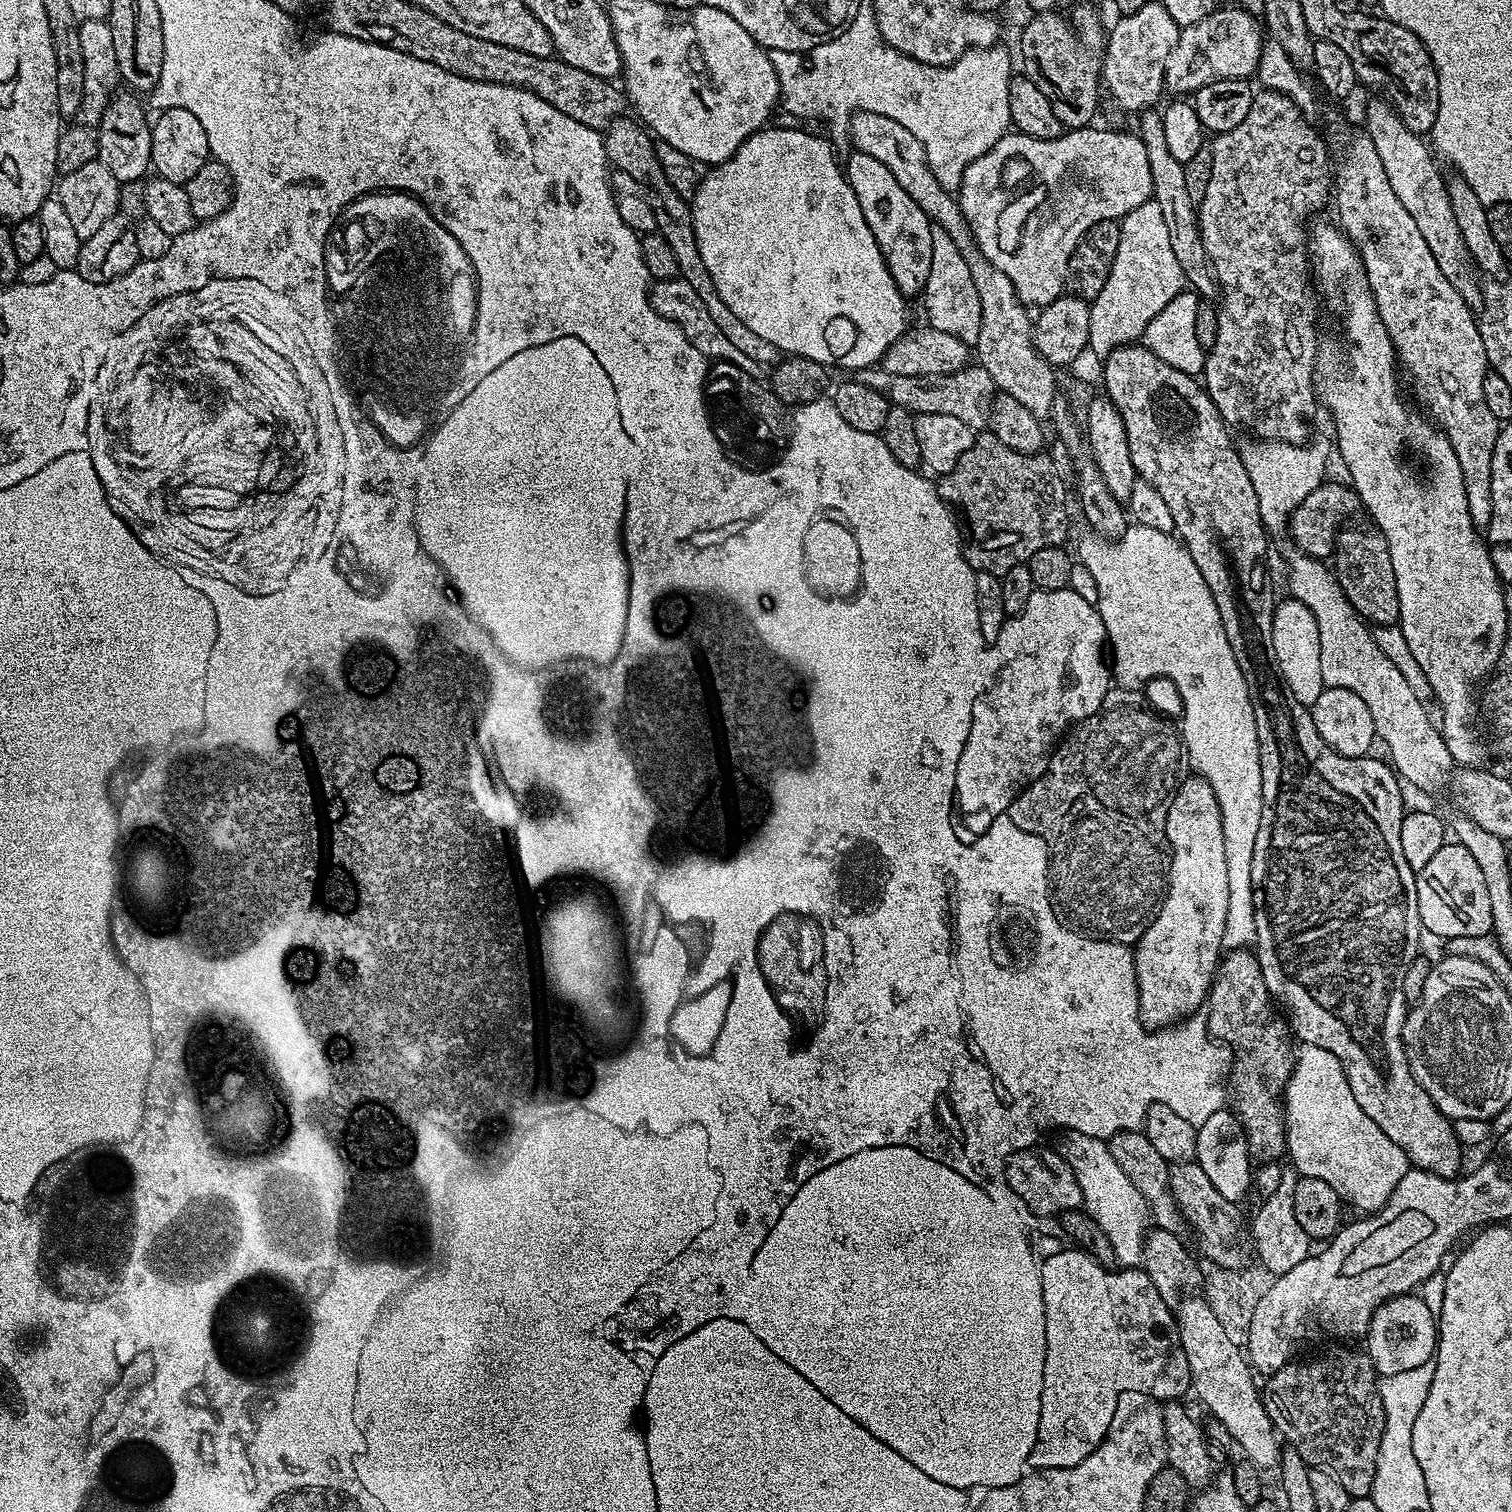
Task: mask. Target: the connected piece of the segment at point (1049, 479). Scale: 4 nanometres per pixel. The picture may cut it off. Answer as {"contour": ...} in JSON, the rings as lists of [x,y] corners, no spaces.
{"contour":[[[984,430],[973,439],[970,450],[962,454],[954,470],[939,477],[940,497],[951,510],[960,530],[964,557],[972,571],[1002,577],[1006,570],[1027,564],[1028,559],[1046,546],[1061,547],[1068,536],[1068,508],[1064,505],[1064,484],[1056,464],[1045,454],[1026,454],[1010,450],[991,431]]]}

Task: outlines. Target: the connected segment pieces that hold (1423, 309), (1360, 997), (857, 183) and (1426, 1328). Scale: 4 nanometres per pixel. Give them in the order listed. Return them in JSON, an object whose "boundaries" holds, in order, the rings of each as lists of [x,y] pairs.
{"boundaries":[[[[1336,124],[1332,128],[1332,134],[1336,138],[1338,150],[1336,154],[1335,148],[1334,154],[1334,204],[1336,200],[1336,212],[1340,215],[1339,227],[1360,255],[1376,313],[1378,318],[1382,318],[1382,326],[1386,326],[1386,334],[1390,334],[1399,367],[1408,371],[1412,388],[1416,391],[1417,398],[1424,403],[1423,411],[1430,414],[1431,419],[1446,433],[1450,446],[1454,446],[1454,454],[1458,454],[1462,478],[1466,482],[1470,514],[1477,528],[1487,529],[1492,517],[1490,458],[1494,458],[1494,442],[1502,424],[1494,418],[1494,414],[1490,414],[1486,398],[1482,398],[1482,382],[1490,369],[1477,317],[1473,309],[1466,306],[1462,294],[1450,286],[1450,278],[1442,274],[1442,269],[1430,246],[1426,246],[1422,239],[1414,218],[1410,218],[1409,212],[1402,207],[1402,201],[1394,194],[1390,178],[1386,178],[1386,170],[1382,170],[1382,158],[1378,158],[1378,150],[1374,150],[1374,142],[1367,131],[1360,129],[1359,132],[1348,124]]],[[[1140,342],[1122,345],[1120,348],[1113,350],[1112,353],[1104,358],[1104,378],[1102,381],[1103,391],[1114,402],[1114,406],[1118,406],[1118,410],[1122,414],[1122,418],[1126,422],[1126,438],[1130,442],[1130,458],[1134,458],[1134,470],[1137,477],[1146,482],[1150,482],[1150,486],[1154,486],[1154,490],[1158,490],[1158,494],[1162,494],[1162,499],[1166,501],[1166,506],[1170,506],[1170,515],[1174,517],[1174,526],[1176,527],[1175,535],[1188,547],[1190,558],[1194,558],[1194,562],[1198,566],[1198,570],[1202,570],[1202,578],[1206,578],[1206,586],[1210,586],[1210,594],[1214,594],[1214,602],[1218,606],[1218,614],[1222,618],[1222,630],[1226,630],[1226,638],[1230,642],[1230,650],[1234,650],[1234,658],[1238,658],[1238,670],[1242,670],[1242,678],[1246,678],[1246,686],[1250,690],[1250,698],[1254,706],[1254,718],[1258,726],[1258,754],[1260,755],[1260,765],[1262,766],[1262,823],[1258,826],[1258,838],[1254,841],[1254,863],[1250,870],[1252,878],[1252,885],[1254,886],[1254,906],[1256,913],[1254,914],[1254,922],[1256,923],[1256,942],[1254,951],[1256,953],[1256,961],[1260,964],[1262,970],[1262,978],[1266,982],[1266,990],[1269,997],[1283,1011],[1286,1013],[1286,1019],[1290,1025],[1291,1031],[1294,1033],[1297,1041],[1313,1044],[1314,1046],[1322,1046],[1322,1050],[1330,1050],[1330,1054],[1334,1054],[1338,1058],[1338,1062],[1342,1062],[1346,1078],[1350,1082],[1350,1090],[1354,1094],[1354,1099],[1358,1101],[1358,1106],[1362,1106],[1362,1111],[1366,1113],[1366,1118],[1370,1118],[1370,1122],[1374,1122],[1374,1126],[1378,1126],[1378,1130],[1382,1130],[1382,1134],[1386,1134],[1386,1138],[1390,1138],[1390,1142],[1394,1142],[1394,1146],[1398,1146],[1406,1154],[1409,1165],[1414,1168],[1421,1168],[1427,1172],[1433,1172],[1439,1176],[1447,1176],[1449,1178],[1455,1177],[1461,1171],[1460,1168],[1460,1152],[1462,1152],[1462,1145],[1459,1138],[1455,1134],[1453,1128],[1453,1121],[1444,1116],[1436,1108],[1436,1104],[1430,1098],[1430,1094],[1426,1094],[1426,1090],[1422,1090],[1420,1083],[1413,1078],[1412,1071],[1408,1065],[1408,1059],[1404,1053],[1404,1044],[1402,1042],[1402,1030],[1404,1029],[1404,1018],[1408,1015],[1409,1005],[1404,1002],[1404,995],[1402,994],[1402,978],[1406,978],[1406,970],[1410,967],[1410,962],[1414,962],[1414,958],[1421,951],[1420,936],[1422,937],[1422,925],[1420,923],[1420,915],[1418,914],[1418,894],[1416,893],[1416,873],[1412,871],[1410,862],[1406,862],[1406,857],[1402,855],[1402,818],[1406,811],[1404,805],[1404,796],[1400,793],[1401,781],[1398,779],[1396,769],[1387,759],[1379,760],[1376,754],[1369,754],[1366,756],[1359,756],[1358,758],[1346,758],[1342,754],[1338,754],[1330,746],[1326,746],[1326,742],[1322,738],[1322,734],[1318,734],[1318,730],[1314,726],[1314,718],[1310,708],[1301,704],[1298,700],[1291,696],[1290,687],[1283,678],[1280,668],[1277,664],[1274,638],[1272,637],[1272,615],[1274,609],[1274,599],[1272,600],[1272,592],[1264,585],[1264,555],[1268,552],[1268,540],[1266,529],[1260,511],[1258,510],[1258,494],[1254,494],[1254,482],[1250,482],[1250,474],[1246,474],[1246,466],[1242,466],[1242,458],[1240,457],[1239,447],[1234,443],[1232,445],[1233,433],[1230,431],[1229,425],[1224,423],[1224,419],[1218,414],[1218,410],[1214,406],[1214,402],[1208,397],[1208,392],[1204,388],[1203,383],[1195,376],[1188,376],[1182,370],[1175,369],[1169,363],[1162,361],[1156,354],[1152,354],[1150,350],[1142,345]]],[[[853,151],[851,155],[848,164],[846,160],[846,175],[862,206],[862,214],[866,214],[866,226],[870,226],[870,234],[874,234],[882,250],[890,278],[894,278],[905,298],[919,297],[929,277],[933,222],[918,206],[918,202],[914,202],[914,198],[902,190],[894,174],[890,174],[890,170],[886,170],[878,158],[870,158],[870,154],[858,151]]],[[[1405,1294],[1387,1300],[1372,1316],[1366,1337],[1366,1351],[1380,1376],[1402,1374],[1433,1359],[1438,1339],[1438,1316],[1420,1294]]]]}

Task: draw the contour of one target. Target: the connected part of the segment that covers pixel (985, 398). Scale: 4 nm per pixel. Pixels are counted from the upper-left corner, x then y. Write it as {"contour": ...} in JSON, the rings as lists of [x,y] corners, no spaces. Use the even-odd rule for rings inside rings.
{"contour":[[[883,366],[859,369],[854,379],[870,386],[870,390],[878,390],[885,396],[889,404],[905,408],[913,414],[950,414],[961,422],[966,422],[973,430],[980,430],[987,425],[990,405],[997,391],[996,383],[979,366],[969,366],[941,376],[907,376],[906,374],[890,374]]]}

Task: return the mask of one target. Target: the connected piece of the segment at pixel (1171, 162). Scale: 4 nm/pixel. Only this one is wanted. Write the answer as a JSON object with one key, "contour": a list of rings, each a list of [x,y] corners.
{"contour":[[[1145,111],[1139,120],[1138,135],[1140,141],[1146,146],[1146,156],[1150,158],[1152,199],[1156,200],[1158,207],[1162,209],[1162,219],[1166,221],[1170,234],[1170,246],[1174,250],[1174,258],[1178,258],[1178,266],[1182,266],[1182,274],[1187,287],[1200,298],[1219,297],[1220,283],[1216,281],[1212,263],[1208,260],[1206,246],[1202,246],[1198,204],[1190,198],[1190,193],[1188,193],[1184,162],[1174,158],[1166,148],[1163,118],[1159,111]]]}

